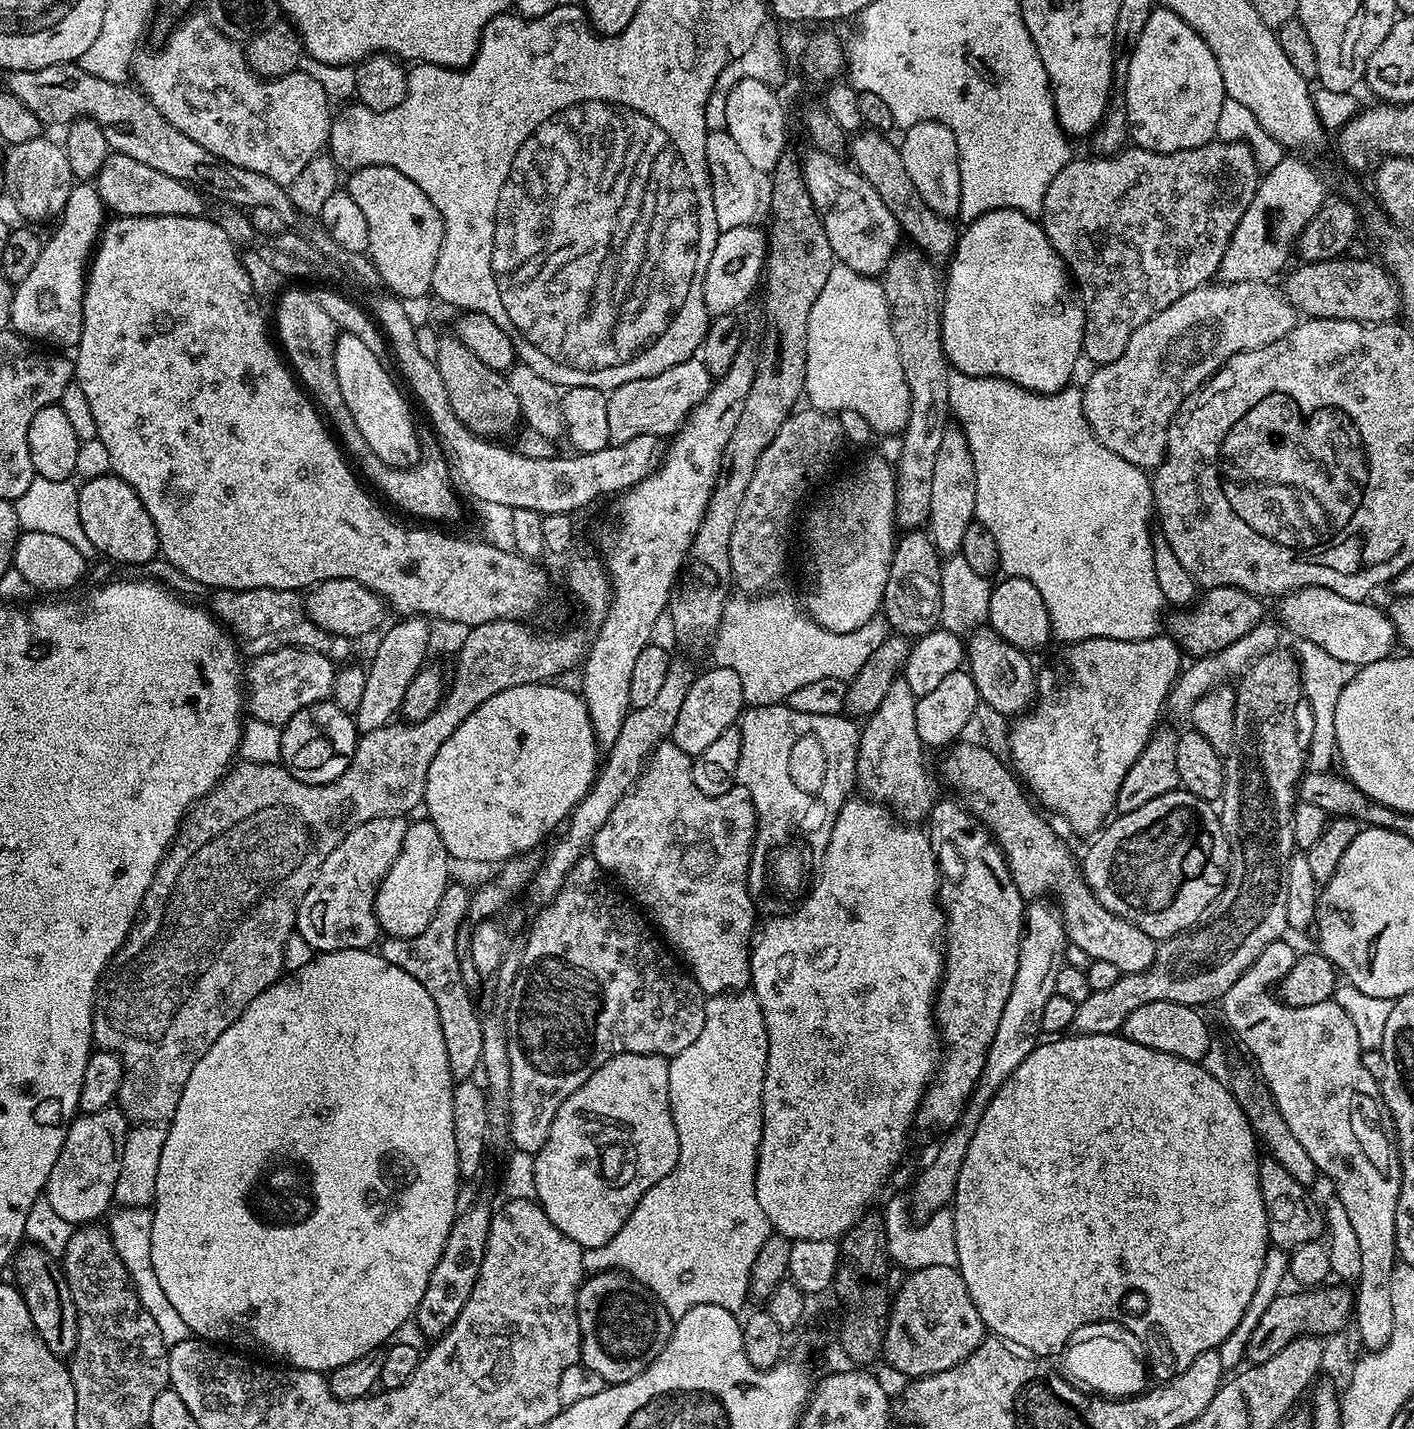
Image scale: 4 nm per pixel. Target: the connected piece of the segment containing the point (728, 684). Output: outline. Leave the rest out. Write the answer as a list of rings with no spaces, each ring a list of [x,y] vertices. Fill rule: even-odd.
[[[712,666],[709,672],[701,671],[686,694],[686,702],[682,702],[682,710],[678,710],[678,722],[674,722],[671,734],[672,743],[686,755],[693,758],[700,756],[706,746],[718,739],[722,730],[733,727],[740,719],[740,713],[746,705],[742,694],[742,682],[734,670]]]

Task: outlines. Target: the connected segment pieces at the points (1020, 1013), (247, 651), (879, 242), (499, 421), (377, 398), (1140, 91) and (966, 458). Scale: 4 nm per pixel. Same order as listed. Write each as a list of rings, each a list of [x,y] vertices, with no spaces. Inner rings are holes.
[[[1046,900],[1031,901],[1025,909],[1025,923],[1023,938],[1020,939],[1018,968],[1015,970],[1014,984],[1010,990],[1010,997],[1006,1000],[1005,1009],[1002,1010],[1001,1021],[998,1022],[998,1029],[994,1034],[994,1041],[991,1043],[990,1050],[987,1051],[986,1063],[982,1068],[982,1074],[975,1084],[974,1090],[971,1092],[970,1098],[967,1100],[966,1106],[963,1108],[962,1114],[956,1126],[949,1129],[943,1137],[944,1142],[941,1144],[938,1152],[935,1154],[932,1163],[930,1163],[923,1171],[920,1170],[917,1180],[913,1183],[912,1189],[916,1194],[912,1198],[913,1215],[920,1220],[929,1217],[933,1212],[945,1209],[956,1193],[958,1174],[961,1173],[962,1162],[966,1158],[966,1150],[969,1148],[970,1139],[974,1136],[974,1132],[978,1128],[982,1114],[985,1113],[986,1106],[993,1100],[994,1094],[1004,1085],[1006,1078],[1010,1076],[1025,1061],[1025,1058],[1036,1048],[1041,1035],[1041,1022],[1043,1015],[1043,1007],[1049,1002],[1049,998],[1055,995],[1054,985],[1058,976],[1058,970],[1066,962],[1066,950],[1068,951],[1067,936],[1065,934],[1065,926],[1061,920],[1060,911],[1057,907]]]
[[[241,588],[216,590],[211,593],[210,611],[238,641],[245,657],[270,654],[283,648],[304,648],[307,652],[321,652],[333,662],[348,662],[352,656],[353,641],[347,636],[335,636],[318,626],[304,608],[305,597],[299,591],[273,588]]]
[[[808,150],[808,153],[803,153],[802,163],[814,210],[818,210],[822,226],[826,226],[826,238],[830,238],[832,253],[837,261],[850,266],[850,270],[858,270],[863,276],[879,277],[902,244],[902,233],[894,214],[890,214],[890,210],[882,203],[882,198],[875,192],[874,186],[870,186],[870,182],[866,182],[866,178],[862,178],[851,163],[845,162],[841,157]]]
[[[455,334],[441,335],[435,364],[446,384],[453,413],[465,428],[480,437],[502,438],[498,436],[506,435],[516,423],[521,423],[518,398],[514,390],[510,390],[507,379],[501,373],[490,370],[490,366],[479,360]]]
[[[340,334],[336,338],[334,350],[334,374],[338,378],[338,390],[342,390],[342,398],[354,418],[354,426],[362,430],[362,438],[366,438],[366,446],[386,462],[391,468],[412,468],[420,463],[420,437],[416,432],[416,424],[412,421],[412,412],[408,409],[409,397],[400,393],[398,385],[392,381],[390,373],[384,369],[385,361],[378,355],[373,354],[360,339],[354,338],[354,334]]]
[[[1153,7],[1150,19],[1142,30],[1142,38],[1138,38],[1138,46],[1134,46],[1128,60],[1128,71],[1123,80],[1122,107],[1128,114],[1130,140],[1135,147],[1158,154],[1174,154],[1178,150],[1206,146],[1217,139],[1218,118],[1222,115],[1222,102],[1226,99],[1222,70],[1218,70],[1218,62],[1210,46],[1206,46],[1203,38],[1169,8]]]
[[[950,426],[942,437],[938,454],[934,454],[934,478],[930,489],[930,514],[926,531],[941,557],[955,556],[962,546],[962,537],[976,520],[976,475],[970,442],[958,426]]]

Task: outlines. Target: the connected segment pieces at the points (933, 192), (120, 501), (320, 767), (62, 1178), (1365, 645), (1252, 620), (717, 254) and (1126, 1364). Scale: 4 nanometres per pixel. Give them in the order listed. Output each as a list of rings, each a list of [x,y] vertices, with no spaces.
[[[927,120],[903,129],[901,136],[904,137],[898,140],[898,147],[902,162],[906,165],[918,194],[922,194],[926,206],[930,206],[930,210],[934,210],[939,216],[955,217],[960,211],[962,178],[958,142],[954,142],[954,134],[942,122]]]
[[[109,474],[83,481],[78,488],[78,518],[82,518],[82,530],[101,557],[109,556],[120,564],[148,564],[160,552],[154,518],[121,476]]]
[[[331,699],[322,700],[319,704],[298,710],[298,714],[283,725],[280,758],[283,767],[294,778],[307,784],[328,784],[341,776],[346,766],[350,766],[357,739],[355,719]]]
[[[116,1106],[103,1108],[100,1112],[85,1112],[77,1115],[68,1128],[62,1154],[58,1154],[58,1162],[54,1162],[54,1170],[50,1170],[50,1178],[44,1187],[44,1196],[48,1198],[50,1206],[59,1217],[64,1218],[73,1226],[88,1226],[99,1221],[96,1219],[100,1215],[103,1217],[113,1207],[116,1183],[124,1161],[124,1139],[129,1131],[130,1121]]]
[[[1299,588],[1296,592],[1287,593],[1279,601],[1279,604],[1279,623],[1287,631],[1289,628],[1296,635],[1297,641],[1305,640],[1306,642],[1314,642],[1314,646],[1322,646],[1322,650],[1326,650],[1326,654],[1338,658],[1338,662],[1342,662],[1345,666],[1363,666],[1379,660],[1386,660],[1393,655],[1395,648],[1392,647],[1397,647],[1398,641],[1391,615],[1385,609],[1383,612],[1382,609],[1375,608],[1372,602],[1342,598],[1342,594],[1334,594],[1334,590],[1326,590],[1325,588]]]
[[[1213,588],[1205,591],[1195,604],[1173,611],[1169,620],[1167,617],[1166,632],[1180,645],[1181,653],[1188,655],[1189,652],[1189,657],[1192,658],[1209,656],[1230,646],[1230,642],[1238,642],[1242,634],[1250,634],[1254,626],[1261,624],[1265,619],[1264,604],[1265,601],[1261,597],[1241,588]]]
[[[752,224],[738,226],[721,232],[716,240],[714,254],[710,254],[710,266],[706,266],[704,283],[704,301],[713,317],[735,313],[735,308],[742,307],[761,283],[766,271],[768,238],[765,229],[756,227]]]
[[[1100,1321],[1080,1327],[1071,1335],[1060,1356],[1065,1375],[1077,1385],[1106,1398],[1123,1399],[1139,1395],[1148,1384],[1145,1363],[1137,1360],[1124,1341],[1112,1337],[1126,1336],[1127,1332],[1116,1321]]]

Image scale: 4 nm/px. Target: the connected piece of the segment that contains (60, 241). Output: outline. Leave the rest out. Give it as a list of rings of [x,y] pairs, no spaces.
[[[74,194],[66,198],[66,206],[58,217],[58,223],[60,225],[53,230],[52,237],[44,240],[44,249],[37,264],[20,284],[15,285],[11,327],[29,341],[44,346],[61,344],[68,348],[64,350],[72,350],[82,338],[84,281],[106,223],[105,204],[96,194]]]

